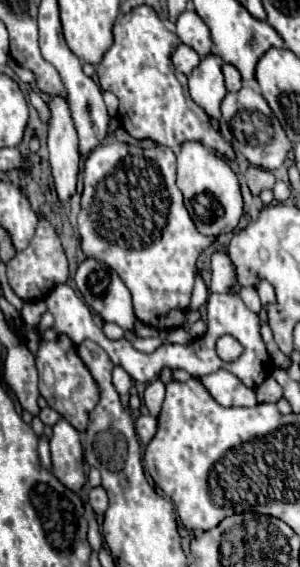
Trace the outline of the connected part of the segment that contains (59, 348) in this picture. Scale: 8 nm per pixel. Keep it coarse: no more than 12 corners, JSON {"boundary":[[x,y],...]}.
{"boundary":[[68,336],[41,338],[40,394],[76,430],[100,400]]}

